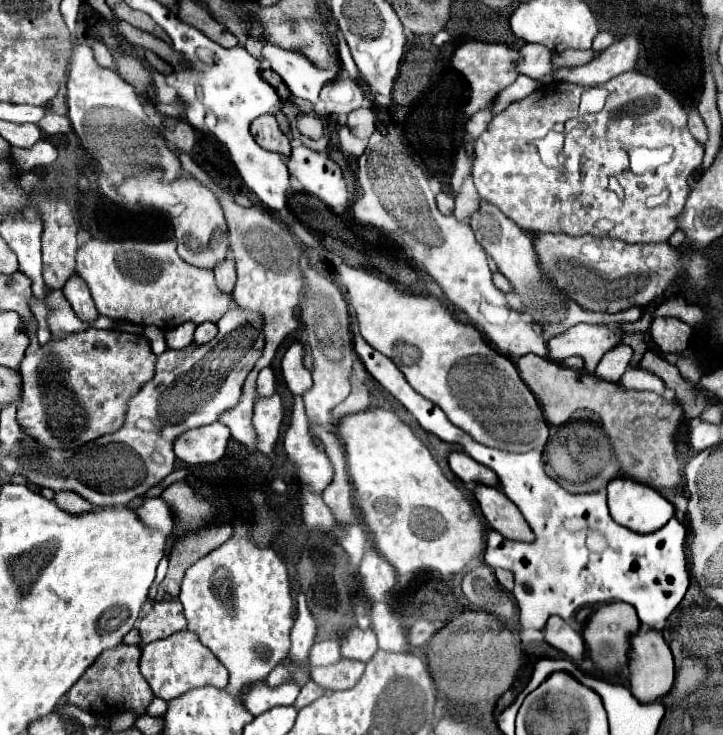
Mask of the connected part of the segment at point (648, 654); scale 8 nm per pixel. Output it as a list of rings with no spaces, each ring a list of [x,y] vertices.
[[[660,630],[638,632],[628,638],[628,670],[630,670],[630,692],[642,702],[656,702],[666,696],[674,684],[674,660],[668,644],[662,638]]]

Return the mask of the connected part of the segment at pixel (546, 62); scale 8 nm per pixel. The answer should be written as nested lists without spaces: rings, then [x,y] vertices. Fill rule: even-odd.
[[[527,43],[519,50],[522,58],[516,65],[521,74],[540,80],[542,76],[550,74],[550,50],[542,44]]]

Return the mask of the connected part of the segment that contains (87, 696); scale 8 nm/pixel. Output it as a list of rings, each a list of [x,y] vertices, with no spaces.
[[[120,644],[110,652],[102,652],[102,656],[98,656],[98,660],[82,674],[82,680],[78,680],[78,684],[74,684],[70,692],[66,692],[64,702],[88,710],[94,716],[104,716],[106,712],[108,716],[116,712],[134,712],[138,718],[146,716],[154,694],[138,670],[140,650],[140,646]]]

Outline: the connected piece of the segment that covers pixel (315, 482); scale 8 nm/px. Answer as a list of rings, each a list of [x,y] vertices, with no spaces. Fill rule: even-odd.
[[[294,398],[290,428],[284,434],[284,450],[296,464],[300,480],[304,480],[314,492],[322,492],[332,480],[332,464],[324,450],[320,450],[308,432],[308,420],[304,414],[302,398]]]

